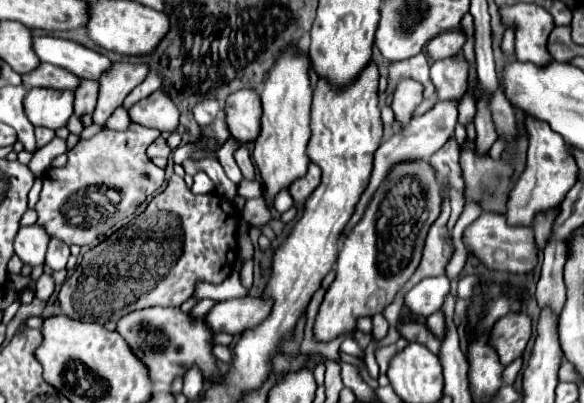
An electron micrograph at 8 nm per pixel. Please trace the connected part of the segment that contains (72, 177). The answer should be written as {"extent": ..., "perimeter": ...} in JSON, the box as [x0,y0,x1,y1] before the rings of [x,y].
{"extent":[36,124,164,246],"perimeter":[[[130,124],[124,132],[116,130],[100,130],[88,140],[80,140],[74,150],[68,154],[68,164],[64,168],[50,168],[46,170],[42,178],[42,192],[40,200],[36,204],[36,214],[38,214],[38,226],[42,226],[48,236],[60,238],[66,244],[78,244],[86,246],[94,242],[104,232],[104,226],[108,220],[104,220],[98,228],[96,226],[80,226],[74,224],[74,210],[72,206],[66,206],[68,198],[76,194],[78,190],[84,190],[88,186],[110,186],[116,188],[122,196],[120,204],[116,206],[114,212],[114,224],[120,222],[122,218],[130,216],[152,192],[156,192],[164,184],[164,170],[156,168],[152,160],[146,156],[146,148],[160,136],[158,130],[140,126],[140,124]]]}

